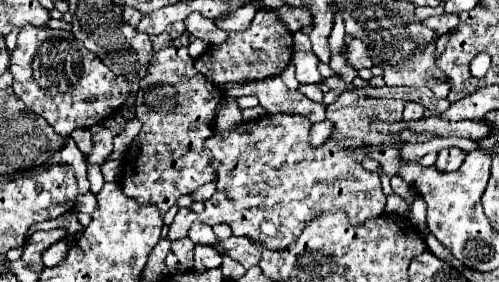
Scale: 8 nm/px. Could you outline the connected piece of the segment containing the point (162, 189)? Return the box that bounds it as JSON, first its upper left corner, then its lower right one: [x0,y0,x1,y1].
[118,46,222,216]

